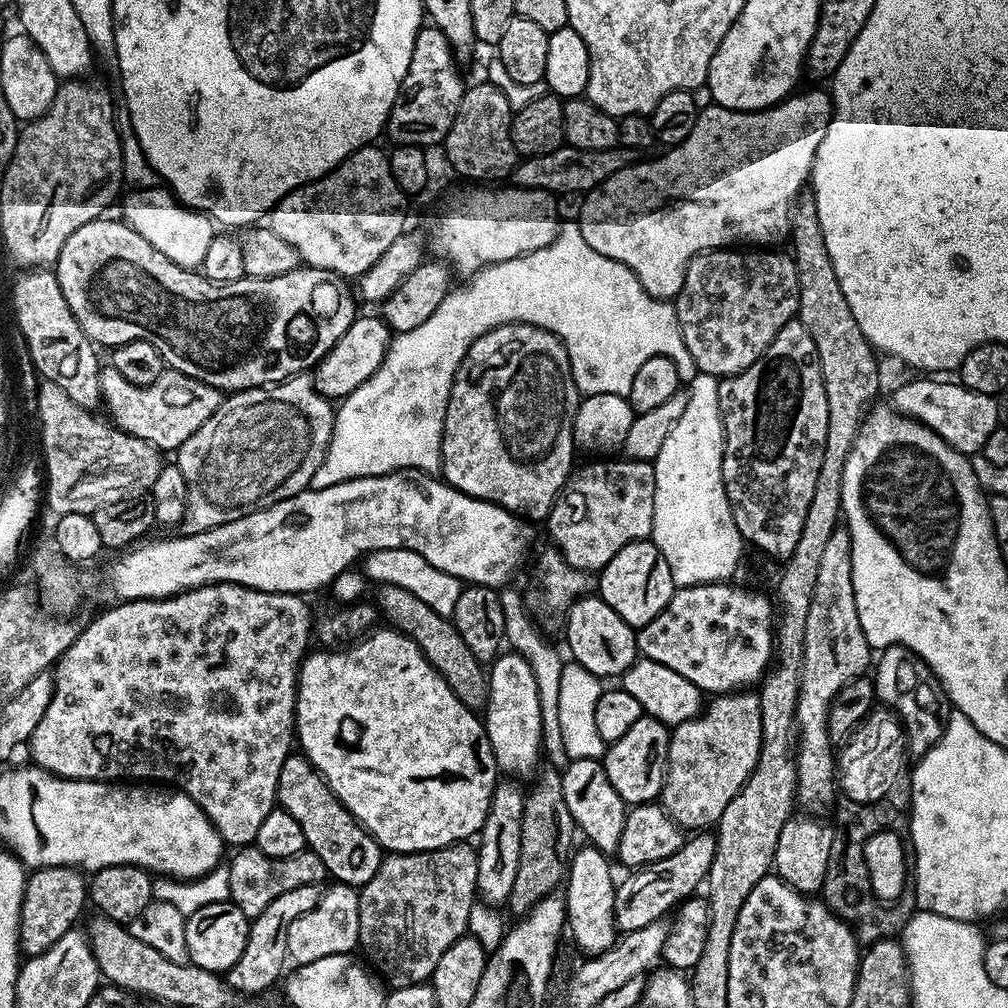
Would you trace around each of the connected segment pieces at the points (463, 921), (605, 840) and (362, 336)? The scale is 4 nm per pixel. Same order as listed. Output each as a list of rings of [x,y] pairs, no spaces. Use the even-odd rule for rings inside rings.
[[[471,843],[447,844],[429,852],[394,852],[381,859],[378,870],[370,882],[359,889],[358,930],[359,947],[376,963],[375,971],[392,988],[405,988],[431,981],[434,966],[442,954],[454,946],[459,936],[468,931],[472,904],[477,903],[478,858]]]
[[[569,760],[561,771],[562,793],[567,809],[573,816],[575,827],[582,833],[591,847],[605,854],[615,853],[622,828],[628,817],[628,808],[624,800],[610,786],[610,778],[606,778],[606,770],[600,760]]]
[[[379,314],[373,316],[357,315],[356,321],[338,338],[338,342],[328,351],[328,355],[316,365],[314,369],[314,383],[327,400],[339,402],[349,396],[362,382],[366,382],[382,366],[388,353],[388,346],[392,343],[393,331],[388,327],[384,317]]]

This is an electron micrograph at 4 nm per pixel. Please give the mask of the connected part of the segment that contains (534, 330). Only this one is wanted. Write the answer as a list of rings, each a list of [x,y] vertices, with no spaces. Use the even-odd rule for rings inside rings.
[[[503,324],[497,328],[491,328],[486,334],[482,334],[482,338],[478,338],[472,343],[466,358],[460,363],[460,369],[456,371],[456,377],[452,383],[452,393],[446,406],[446,422],[444,423],[444,437],[440,451],[443,479],[452,487],[457,488],[458,491],[465,492],[468,496],[479,500],[489,500],[492,504],[502,506],[506,511],[513,512],[514,515],[525,521],[543,521],[552,509],[556,495],[560,493],[574,468],[574,463],[572,464],[572,452],[574,453],[572,431],[574,430],[575,414],[581,399],[581,394],[572,377],[572,367],[570,366],[570,358],[566,354],[566,346],[554,333],[533,324]]]

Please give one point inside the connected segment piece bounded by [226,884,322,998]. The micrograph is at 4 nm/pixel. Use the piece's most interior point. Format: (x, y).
(262, 962)

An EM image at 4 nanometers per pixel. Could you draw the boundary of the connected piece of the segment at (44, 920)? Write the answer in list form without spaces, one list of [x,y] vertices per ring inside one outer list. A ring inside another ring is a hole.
[[[66,866],[35,869],[24,881],[24,901],[20,911],[21,953],[30,957],[50,950],[62,934],[73,928],[84,904],[86,908],[88,903],[88,880],[81,869]]]

